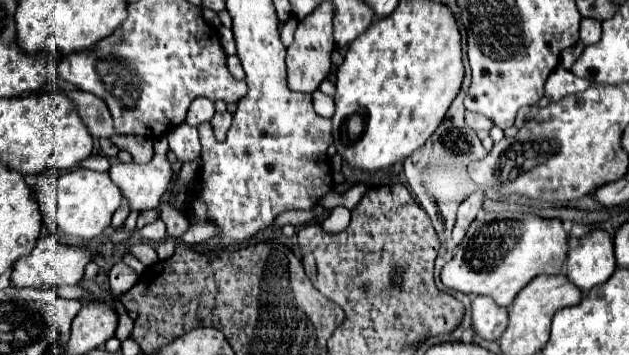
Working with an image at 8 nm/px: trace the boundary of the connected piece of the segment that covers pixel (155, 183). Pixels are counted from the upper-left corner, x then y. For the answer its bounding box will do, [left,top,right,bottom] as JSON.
[109,138,173,211]

